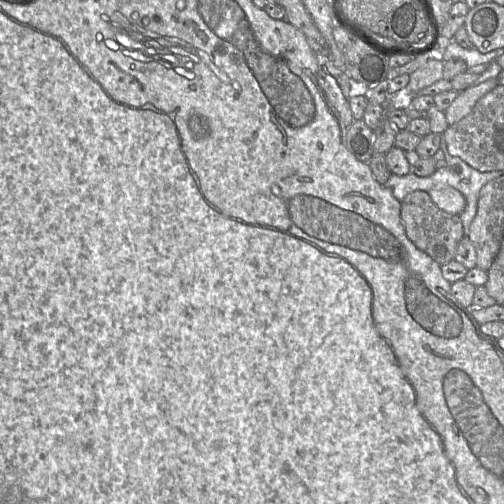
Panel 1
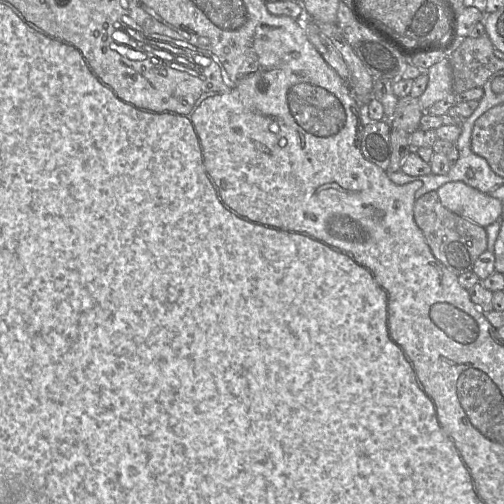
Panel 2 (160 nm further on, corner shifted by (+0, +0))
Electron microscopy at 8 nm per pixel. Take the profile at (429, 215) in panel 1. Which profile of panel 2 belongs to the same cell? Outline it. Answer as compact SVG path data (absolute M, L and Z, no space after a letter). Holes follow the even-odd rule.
M430 191L416 199L413 214L433 255L456 275L472 271L475 261L488 249L486 229L445 208L436 191Z

